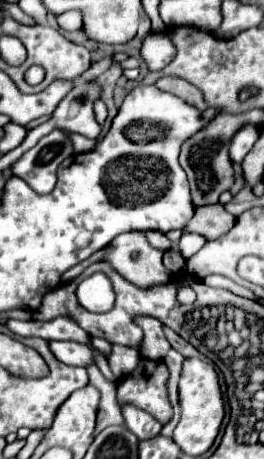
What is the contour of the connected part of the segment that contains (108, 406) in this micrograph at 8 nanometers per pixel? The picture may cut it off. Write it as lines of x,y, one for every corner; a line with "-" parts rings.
95,364
87,366
89,372
89,384
93,384
95,388
99,388
101,392
101,404
99,404
99,414
97,414
97,428
95,434
111,424
123,424
123,416
121,410
117,406
115,400
115,384
111,384

